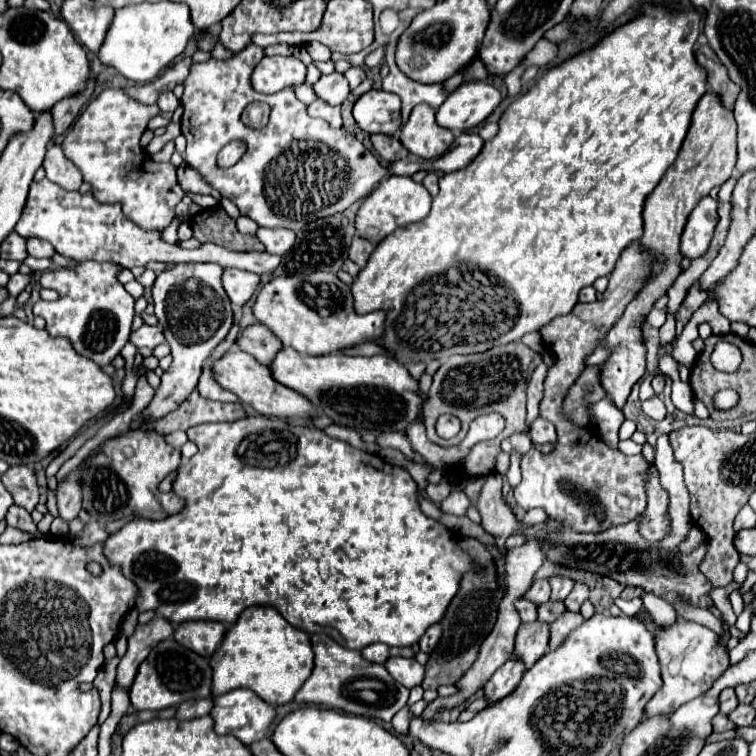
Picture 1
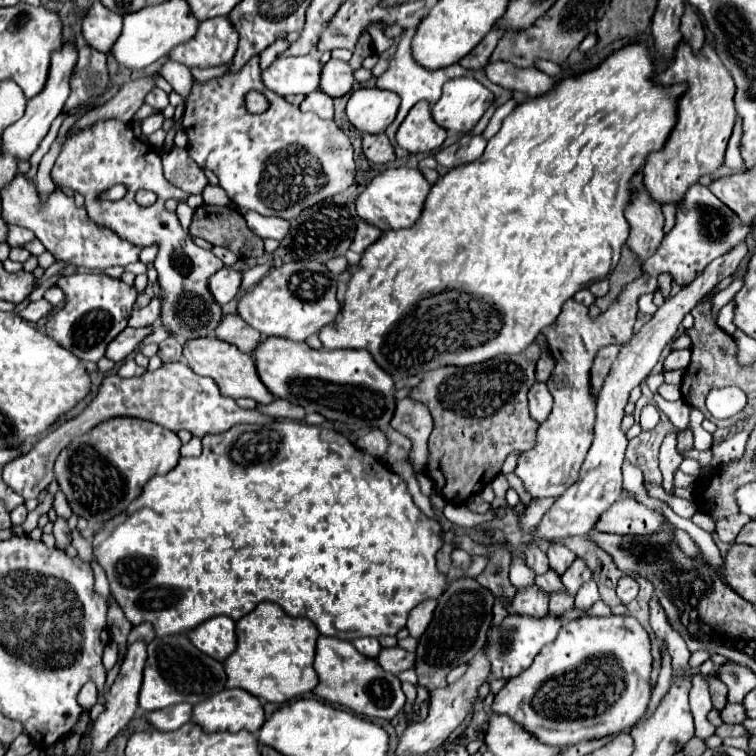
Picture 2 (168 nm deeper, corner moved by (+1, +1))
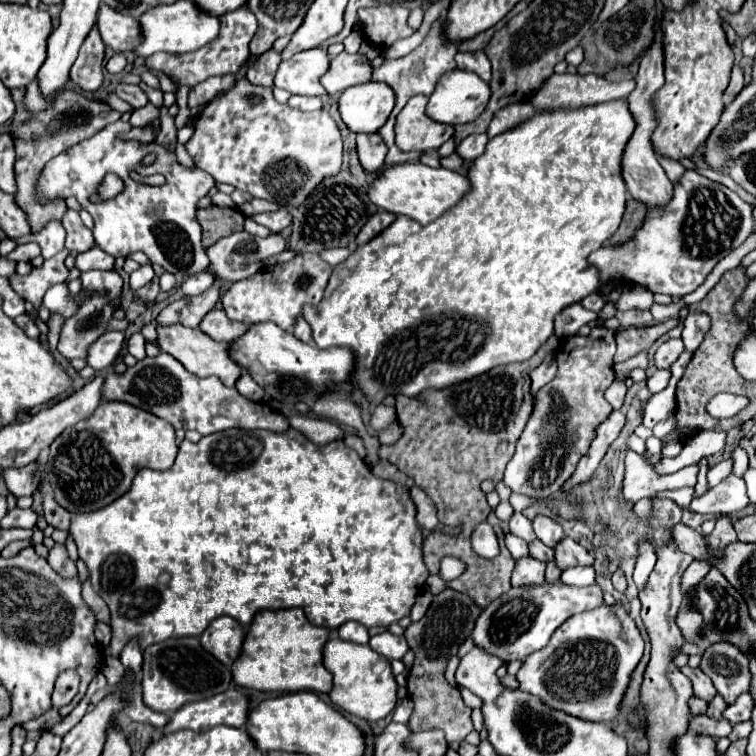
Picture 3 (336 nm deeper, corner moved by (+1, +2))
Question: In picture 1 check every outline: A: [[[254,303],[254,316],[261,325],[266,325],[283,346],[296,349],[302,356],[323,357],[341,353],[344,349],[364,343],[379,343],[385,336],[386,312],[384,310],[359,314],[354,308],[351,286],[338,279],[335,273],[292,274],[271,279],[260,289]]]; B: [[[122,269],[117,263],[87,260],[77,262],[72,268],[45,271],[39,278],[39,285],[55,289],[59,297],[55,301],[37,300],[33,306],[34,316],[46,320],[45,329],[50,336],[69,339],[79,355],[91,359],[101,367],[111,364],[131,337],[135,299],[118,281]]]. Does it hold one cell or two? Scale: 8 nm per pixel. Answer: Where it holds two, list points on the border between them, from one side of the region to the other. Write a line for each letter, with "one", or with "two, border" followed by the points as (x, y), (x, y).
A: one
B: one

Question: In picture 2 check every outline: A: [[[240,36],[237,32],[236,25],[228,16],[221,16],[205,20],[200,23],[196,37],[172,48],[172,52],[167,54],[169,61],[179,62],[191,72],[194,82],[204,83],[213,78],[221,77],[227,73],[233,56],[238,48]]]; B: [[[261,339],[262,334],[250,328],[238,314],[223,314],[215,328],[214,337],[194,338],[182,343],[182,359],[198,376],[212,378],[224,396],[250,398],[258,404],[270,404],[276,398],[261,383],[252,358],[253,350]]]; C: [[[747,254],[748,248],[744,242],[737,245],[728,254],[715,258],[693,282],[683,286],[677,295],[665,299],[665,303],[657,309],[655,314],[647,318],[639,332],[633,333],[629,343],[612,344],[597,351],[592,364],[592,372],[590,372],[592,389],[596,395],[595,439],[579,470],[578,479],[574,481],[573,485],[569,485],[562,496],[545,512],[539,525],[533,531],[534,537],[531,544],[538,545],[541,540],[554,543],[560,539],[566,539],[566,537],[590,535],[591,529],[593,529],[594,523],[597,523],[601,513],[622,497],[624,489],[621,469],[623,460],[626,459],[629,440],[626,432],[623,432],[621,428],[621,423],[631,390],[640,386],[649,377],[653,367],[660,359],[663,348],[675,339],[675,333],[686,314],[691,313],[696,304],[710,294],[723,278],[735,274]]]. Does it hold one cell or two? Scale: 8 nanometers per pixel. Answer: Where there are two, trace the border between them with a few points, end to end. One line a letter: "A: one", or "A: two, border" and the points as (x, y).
A: two, border (230, 62), (210, 67), (193, 67), (190, 71)
B: two, border (214, 337), (219, 337), (224, 341), (232, 343), (238, 349), (251, 354)
C: two, border (620, 344), (619, 351), (596, 395)

